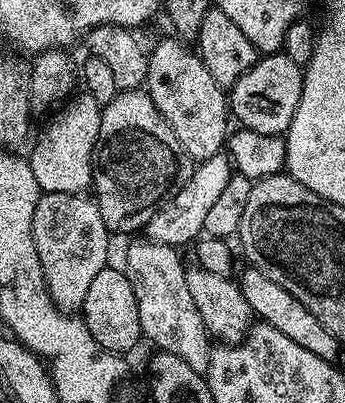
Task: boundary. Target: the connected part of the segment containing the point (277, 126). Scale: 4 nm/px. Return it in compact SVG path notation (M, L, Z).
M282 51L260 56L241 79L229 90L229 113L239 120L244 129L252 129L261 135L286 134L293 115L297 115L297 103L301 103L304 66L293 63L289 55Z

